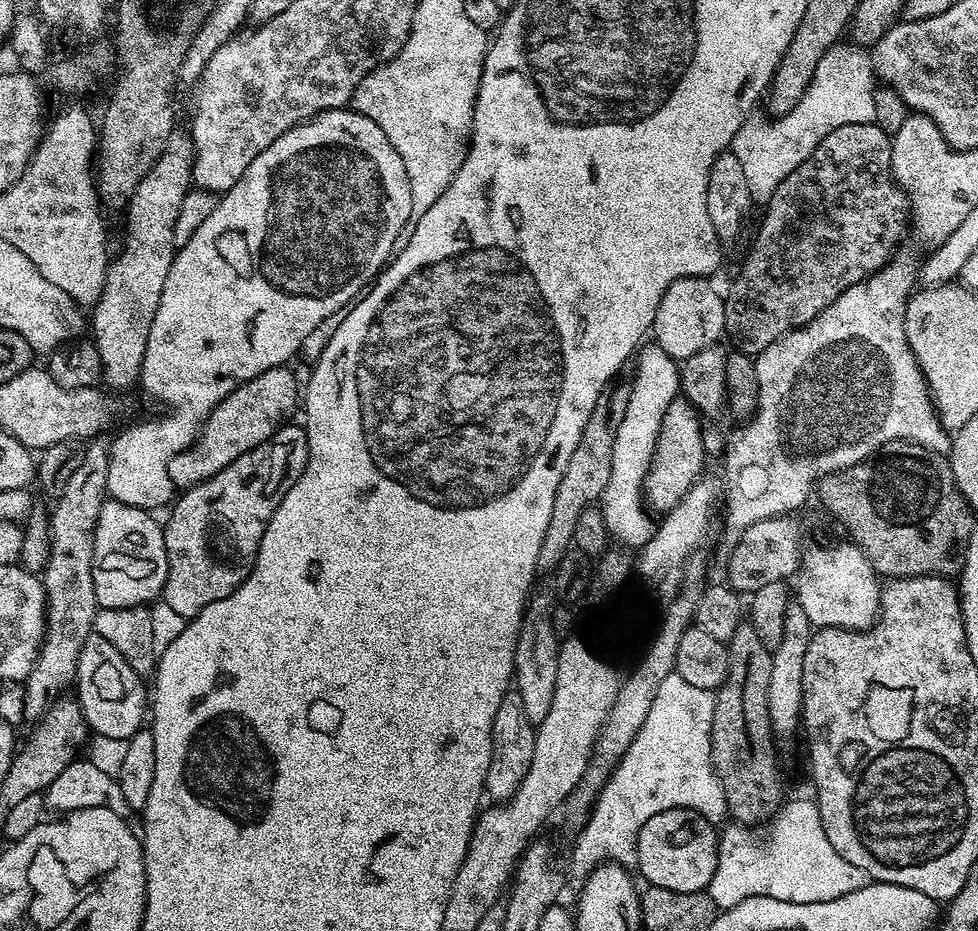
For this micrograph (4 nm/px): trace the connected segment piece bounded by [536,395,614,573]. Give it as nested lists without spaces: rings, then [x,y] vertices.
[[[607,395],[598,398],[578,438],[578,446],[574,446],[574,454],[570,454],[570,462],[566,462],[562,482],[558,482],[558,490],[554,494],[554,508],[550,510],[550,522],[546,526],[546,534],[538,550],[536,566],[541,573],[551,573],[558,566],[558,562],[562,562],[569,548],[573,547],[574,526],[578,526],[578,518],[582,510],[595,505],[606,488],[606,482],[610,476],[614,435],[610,420],[608,424],[608,399]]]

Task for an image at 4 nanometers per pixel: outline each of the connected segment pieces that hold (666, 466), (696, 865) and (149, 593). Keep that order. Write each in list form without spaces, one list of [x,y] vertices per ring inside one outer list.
[[[677,398],[666,406],[666,414],[660,423],[660,436],[656,439],[656,454],[650,469],[650,496],[663,506],[678,503],[689,488],[697,483],[700,471],[704,468],[704,436],[700,432],[701,413],[695,404]]]
[[[693,808],[662,810],[654,814],[638,834],[635,867],[640,868],[651,886],[679,892],[702,892],[714,878],[719,845],[717,825]]]
[[[111,498],[105,499],[92,535],[92,577],[97,605],[103,608],[134,608],[155,601],[163,593],[168,573],[166,542],[161,521],[156,521],[152,516],[155,515],[143,508],[135,508]]]

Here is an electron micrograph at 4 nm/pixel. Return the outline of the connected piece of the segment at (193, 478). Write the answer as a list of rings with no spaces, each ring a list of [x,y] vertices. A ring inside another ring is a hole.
[[[291,367],[271,368],[254,378],[237,383],[229,396],[216,404],[207,420],[203,421],[202,431],[191,448],[186,448],[168,460],[168,476],[176,490],[187,490],[195,484],[210,479],[234,458],[254,450],[266,438],[270,438],[279,428],[293,419],[292,411],[297,411],[302,396],[301,385],[296,385],[296,376]]]

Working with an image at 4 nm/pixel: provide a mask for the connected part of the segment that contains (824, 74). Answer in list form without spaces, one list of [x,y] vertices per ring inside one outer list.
[[[836,42],[824,51],[818,64],[814,66],[812,77],[802,96],[787,112],[777,115],[774,124],[768,120],[748,118],[734,134],[730,150],[736,155],[738,162],[742,162],[742,174],[753,201],[767,202],[772,191],[799,164],[806,162],[818,142],[826,138],[828,128],[824,124],[824,108],[835,126],[873,123],[873,85],[864,84],[860,88],[860,80],[870,76],[866,67],[870,60],[869,53],[855,43],[844,43]]]

